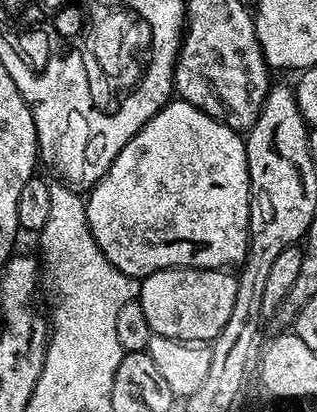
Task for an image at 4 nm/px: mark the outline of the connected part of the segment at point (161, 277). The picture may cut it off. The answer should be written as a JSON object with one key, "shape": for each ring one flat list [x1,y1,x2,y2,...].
{"shape":[[172,268,148,274,139,282,137,301,149,320,152,334,173,340,214,343,225,328,229,312,233,312,233,299,237,297,237,277,230,269,192,270]]}

